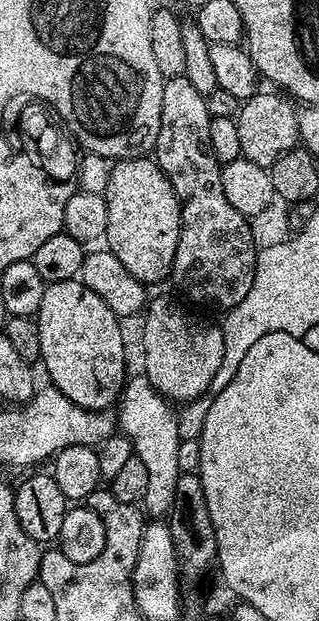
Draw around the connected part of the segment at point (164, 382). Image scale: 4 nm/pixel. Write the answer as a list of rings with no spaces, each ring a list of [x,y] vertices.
[[[166,295],[156,298],[153,296],[147,302],[144,312],[148,314],[148,325],[141,341],[144,376],[156,387],[159,394],[171,402],[187,403],[203,396],[210,388],[212,377],[220,368],[220,359],[224,359],[224,335],[219,324],[192,313]]]

